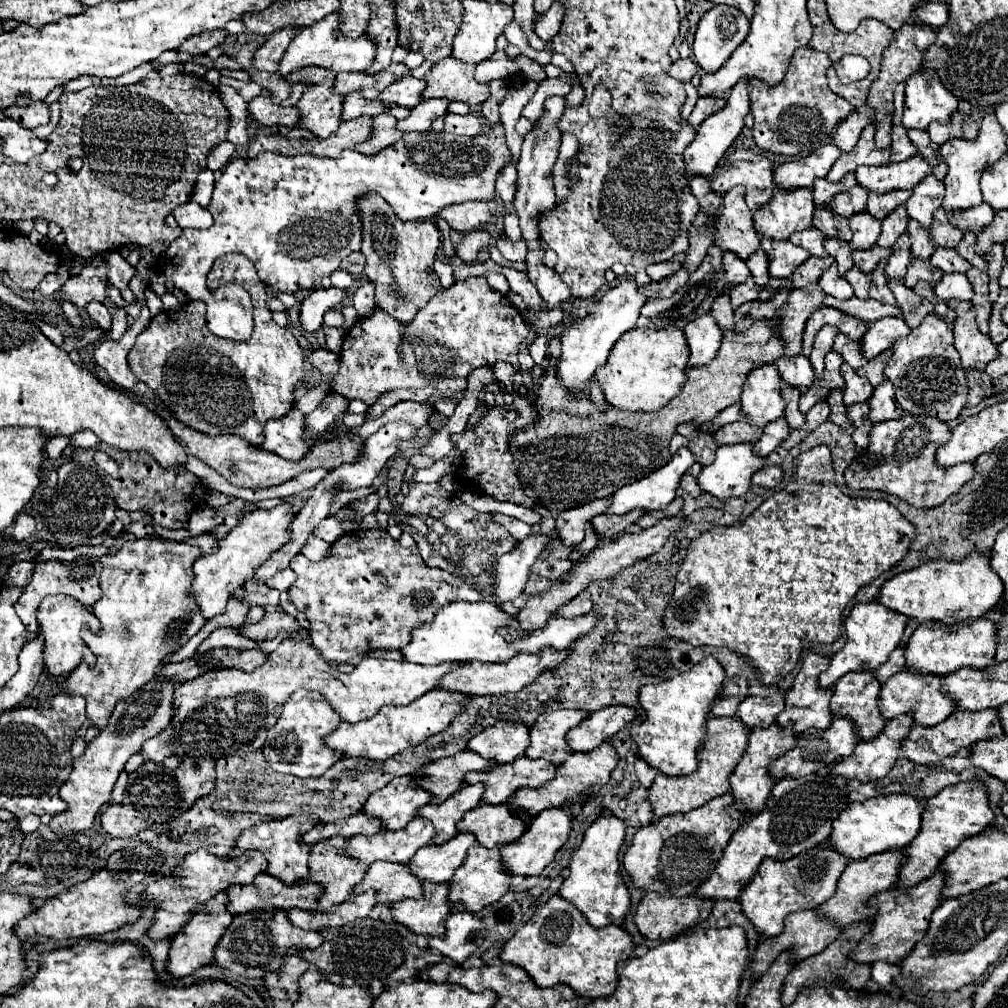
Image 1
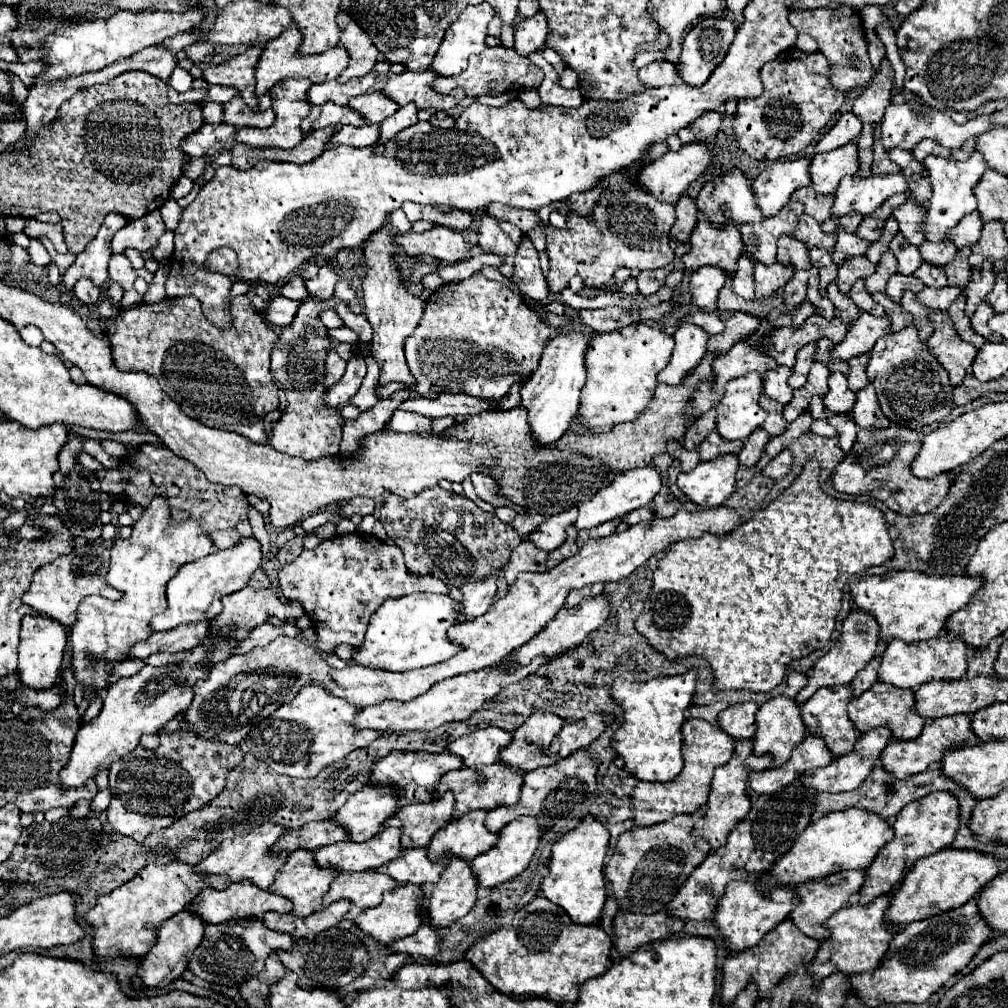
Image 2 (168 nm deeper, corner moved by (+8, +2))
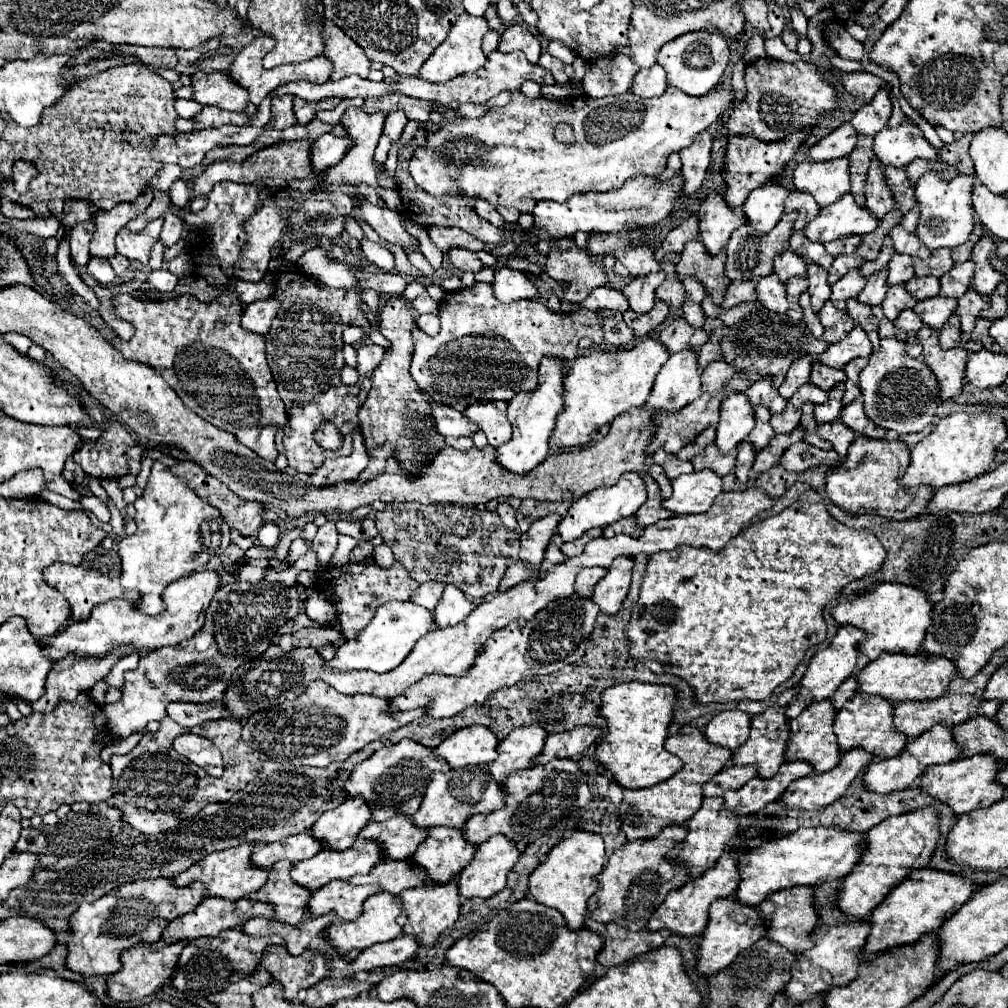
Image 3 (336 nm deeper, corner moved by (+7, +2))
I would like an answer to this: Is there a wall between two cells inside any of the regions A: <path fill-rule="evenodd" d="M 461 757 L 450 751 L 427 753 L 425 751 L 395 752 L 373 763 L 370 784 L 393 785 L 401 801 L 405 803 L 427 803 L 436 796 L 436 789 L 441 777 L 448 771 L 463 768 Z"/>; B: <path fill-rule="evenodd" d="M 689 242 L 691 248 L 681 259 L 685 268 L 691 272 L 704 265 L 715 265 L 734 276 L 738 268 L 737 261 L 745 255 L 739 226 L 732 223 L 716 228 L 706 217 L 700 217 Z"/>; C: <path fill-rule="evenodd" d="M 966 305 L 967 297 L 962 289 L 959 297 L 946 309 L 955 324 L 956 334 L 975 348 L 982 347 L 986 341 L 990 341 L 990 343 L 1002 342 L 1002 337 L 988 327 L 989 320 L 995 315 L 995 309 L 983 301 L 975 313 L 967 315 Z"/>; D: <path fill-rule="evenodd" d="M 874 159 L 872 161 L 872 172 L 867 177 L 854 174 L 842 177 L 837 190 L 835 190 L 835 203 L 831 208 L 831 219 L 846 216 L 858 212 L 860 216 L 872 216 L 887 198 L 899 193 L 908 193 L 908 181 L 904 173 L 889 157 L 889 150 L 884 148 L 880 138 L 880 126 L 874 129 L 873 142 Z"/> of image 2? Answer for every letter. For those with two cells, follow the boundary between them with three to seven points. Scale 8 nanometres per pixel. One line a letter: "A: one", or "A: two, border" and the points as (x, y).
A: one
B: one
C: two, border (970, 315), (970, 326), (986, 340)
D: two, border (899, 170), (881, 174), (871, 172)

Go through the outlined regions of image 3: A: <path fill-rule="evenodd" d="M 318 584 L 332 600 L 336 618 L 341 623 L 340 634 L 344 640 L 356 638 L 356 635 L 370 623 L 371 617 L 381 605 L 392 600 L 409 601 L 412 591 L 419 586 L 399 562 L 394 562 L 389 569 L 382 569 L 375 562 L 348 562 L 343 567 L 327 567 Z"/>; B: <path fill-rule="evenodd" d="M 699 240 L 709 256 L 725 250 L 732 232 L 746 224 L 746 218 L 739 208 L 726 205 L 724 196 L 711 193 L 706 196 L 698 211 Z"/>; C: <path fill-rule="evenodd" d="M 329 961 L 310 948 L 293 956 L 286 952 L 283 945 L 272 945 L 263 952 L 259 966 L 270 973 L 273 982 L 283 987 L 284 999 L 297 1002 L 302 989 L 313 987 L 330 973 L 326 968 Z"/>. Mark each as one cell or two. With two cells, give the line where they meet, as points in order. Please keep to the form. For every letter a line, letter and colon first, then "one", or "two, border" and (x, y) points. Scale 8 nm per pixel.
A: one
B: one
C: one

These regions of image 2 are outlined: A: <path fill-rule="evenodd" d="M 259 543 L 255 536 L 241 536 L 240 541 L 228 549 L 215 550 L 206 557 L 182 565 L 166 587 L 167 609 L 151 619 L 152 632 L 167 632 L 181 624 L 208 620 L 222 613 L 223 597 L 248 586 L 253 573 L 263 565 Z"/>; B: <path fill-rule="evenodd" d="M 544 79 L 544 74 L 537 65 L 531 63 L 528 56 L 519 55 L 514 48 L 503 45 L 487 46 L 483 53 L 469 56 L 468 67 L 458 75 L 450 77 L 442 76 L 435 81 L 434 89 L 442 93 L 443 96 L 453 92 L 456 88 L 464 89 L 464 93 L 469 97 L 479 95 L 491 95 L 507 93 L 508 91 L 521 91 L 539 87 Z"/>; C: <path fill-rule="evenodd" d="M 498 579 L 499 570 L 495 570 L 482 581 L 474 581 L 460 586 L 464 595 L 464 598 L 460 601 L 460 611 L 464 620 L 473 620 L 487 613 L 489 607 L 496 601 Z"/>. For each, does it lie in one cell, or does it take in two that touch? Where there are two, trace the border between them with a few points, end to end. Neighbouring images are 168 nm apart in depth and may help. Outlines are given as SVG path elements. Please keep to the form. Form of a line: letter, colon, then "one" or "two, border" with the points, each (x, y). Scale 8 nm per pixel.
A: one
B: one
C: one

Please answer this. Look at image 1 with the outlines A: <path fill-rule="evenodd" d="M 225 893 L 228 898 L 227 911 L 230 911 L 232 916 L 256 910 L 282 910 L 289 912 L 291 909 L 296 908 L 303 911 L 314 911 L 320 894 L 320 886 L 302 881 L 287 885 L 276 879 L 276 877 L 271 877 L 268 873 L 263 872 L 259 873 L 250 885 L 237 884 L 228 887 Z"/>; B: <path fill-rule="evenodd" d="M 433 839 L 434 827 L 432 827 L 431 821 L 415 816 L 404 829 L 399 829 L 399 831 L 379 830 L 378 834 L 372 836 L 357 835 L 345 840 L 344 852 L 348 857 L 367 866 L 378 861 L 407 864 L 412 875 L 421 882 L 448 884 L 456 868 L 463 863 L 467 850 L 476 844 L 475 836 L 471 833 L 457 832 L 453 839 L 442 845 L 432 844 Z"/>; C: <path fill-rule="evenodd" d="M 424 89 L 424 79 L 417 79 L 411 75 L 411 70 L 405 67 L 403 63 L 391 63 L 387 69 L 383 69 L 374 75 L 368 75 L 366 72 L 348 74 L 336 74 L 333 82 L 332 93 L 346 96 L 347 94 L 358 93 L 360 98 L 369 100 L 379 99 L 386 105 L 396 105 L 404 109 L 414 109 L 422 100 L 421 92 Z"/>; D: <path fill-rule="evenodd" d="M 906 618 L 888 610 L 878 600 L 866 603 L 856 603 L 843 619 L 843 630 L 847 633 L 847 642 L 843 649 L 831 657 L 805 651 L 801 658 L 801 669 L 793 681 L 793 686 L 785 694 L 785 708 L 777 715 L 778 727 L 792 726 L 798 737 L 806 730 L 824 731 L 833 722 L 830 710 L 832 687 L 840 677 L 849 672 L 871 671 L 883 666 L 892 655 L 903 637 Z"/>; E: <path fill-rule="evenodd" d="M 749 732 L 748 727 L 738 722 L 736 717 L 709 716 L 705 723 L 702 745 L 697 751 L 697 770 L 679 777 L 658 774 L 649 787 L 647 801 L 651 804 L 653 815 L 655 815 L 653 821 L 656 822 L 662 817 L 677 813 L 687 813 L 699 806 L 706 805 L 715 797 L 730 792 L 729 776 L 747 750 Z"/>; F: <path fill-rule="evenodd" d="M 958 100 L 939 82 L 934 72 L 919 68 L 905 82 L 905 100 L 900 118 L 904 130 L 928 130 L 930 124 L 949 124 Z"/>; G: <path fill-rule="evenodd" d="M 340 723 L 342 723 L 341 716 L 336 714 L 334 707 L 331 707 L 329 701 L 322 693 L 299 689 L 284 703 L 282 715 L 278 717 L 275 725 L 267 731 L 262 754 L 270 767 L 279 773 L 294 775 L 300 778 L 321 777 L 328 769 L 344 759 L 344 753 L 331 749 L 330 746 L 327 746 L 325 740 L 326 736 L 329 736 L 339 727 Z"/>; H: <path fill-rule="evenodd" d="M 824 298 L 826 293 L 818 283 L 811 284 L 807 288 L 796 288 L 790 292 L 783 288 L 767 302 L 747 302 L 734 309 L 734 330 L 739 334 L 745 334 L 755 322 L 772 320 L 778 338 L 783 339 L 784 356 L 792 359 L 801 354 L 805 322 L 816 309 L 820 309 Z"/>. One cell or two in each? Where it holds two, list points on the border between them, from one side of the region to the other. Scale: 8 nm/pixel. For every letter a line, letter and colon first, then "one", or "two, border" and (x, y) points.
A: one
B: two, border (431, 844), (424, 844), (406, 863)
C: two, border (410, 73), (387, 86), (377, 98)
D: two, border (830, 657), (828, 664), (818, 675), (817, 683), (824, 688), (831, 688)
E: one
F: one
G: one
H: two, border (789, 292), (786, 301), (772, 319)

